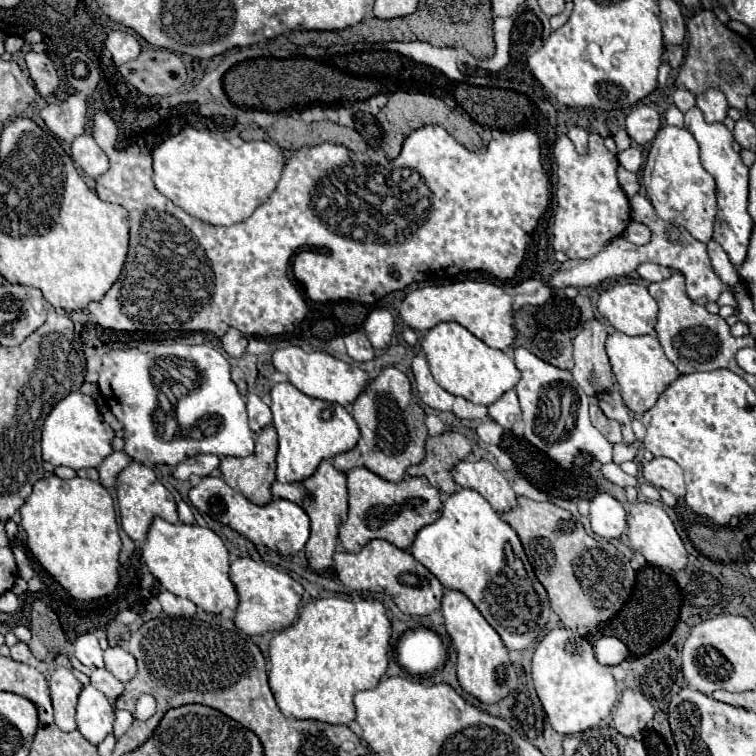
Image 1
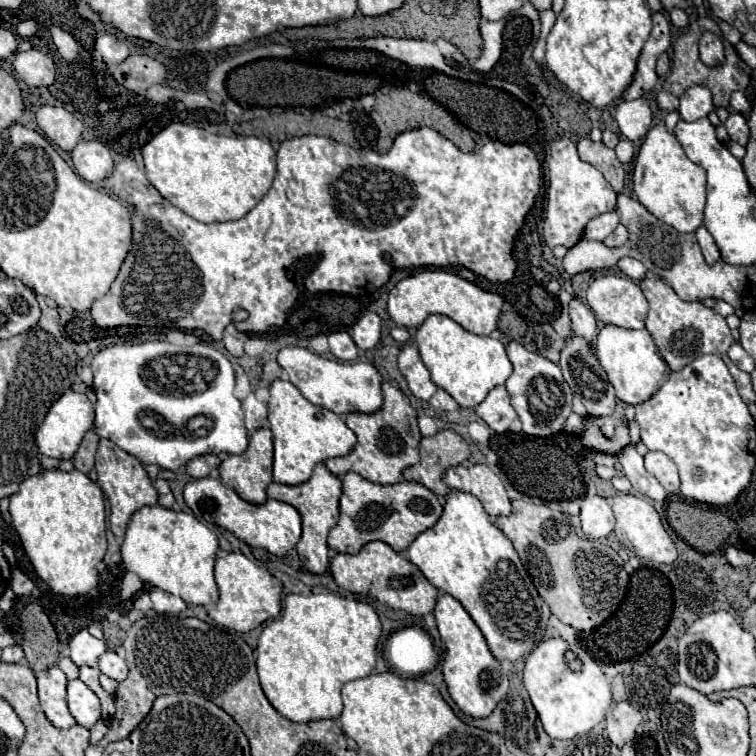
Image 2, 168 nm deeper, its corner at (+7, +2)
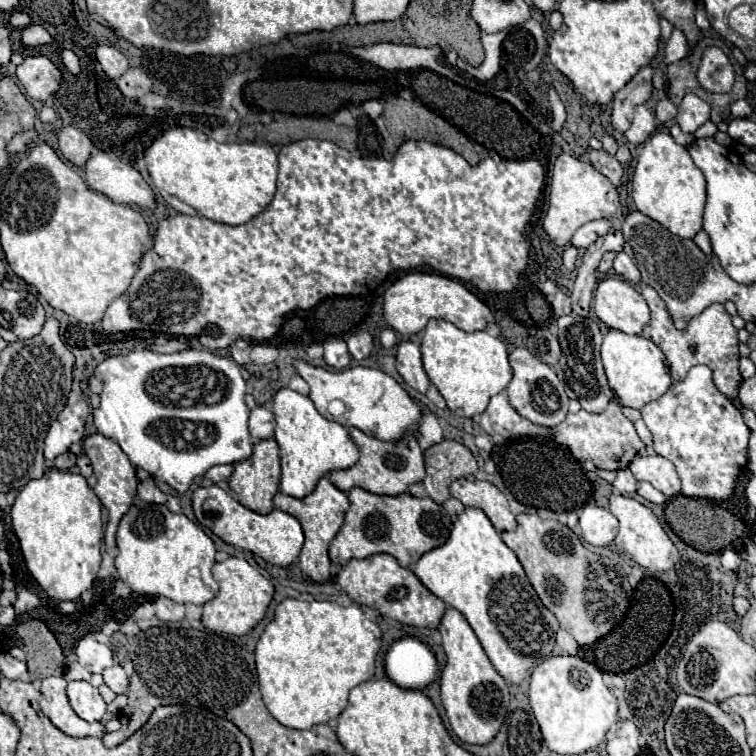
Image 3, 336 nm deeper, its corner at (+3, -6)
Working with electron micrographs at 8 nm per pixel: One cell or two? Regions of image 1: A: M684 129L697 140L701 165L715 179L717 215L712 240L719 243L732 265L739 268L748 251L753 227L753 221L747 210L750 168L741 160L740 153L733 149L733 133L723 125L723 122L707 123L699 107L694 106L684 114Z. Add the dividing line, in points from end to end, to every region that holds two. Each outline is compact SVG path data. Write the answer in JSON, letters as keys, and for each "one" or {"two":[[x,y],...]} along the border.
{"A":"one"}

